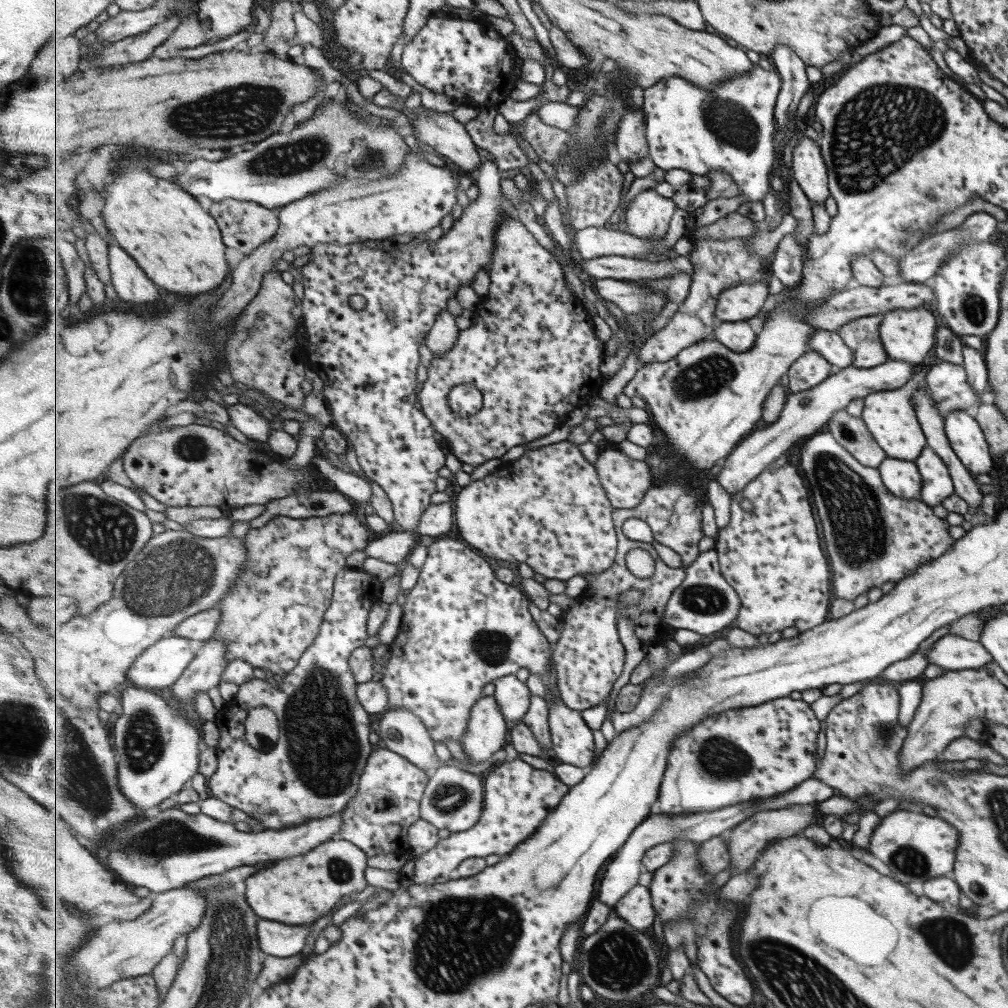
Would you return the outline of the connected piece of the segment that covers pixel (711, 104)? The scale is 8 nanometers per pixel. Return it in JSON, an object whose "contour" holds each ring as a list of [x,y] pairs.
{"contour":[[[756,64],[753,73],[721,83],[715,90],[701,90],[701,86],[683,78],[669,78],[645,89],[643,110],[647,116],[647,141],[651,158],[665,172],[679,168],[693,175],[709,175],[724,171],[741,186],[741,198],[747,202],[763,202],[771,192],[771,170],[777,158],[775,140],[779,137],[776,125],[776,107],[784,85],[775,69],[763,70]]]}

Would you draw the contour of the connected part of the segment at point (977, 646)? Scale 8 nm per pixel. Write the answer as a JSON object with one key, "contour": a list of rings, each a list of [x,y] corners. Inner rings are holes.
{"contour":[[[946,634],[934,638],[931,645],[924,658],[929,664],[935,664],[937,668],[943,670],[979,670],[992,662],[992,657],[979,641]]]}

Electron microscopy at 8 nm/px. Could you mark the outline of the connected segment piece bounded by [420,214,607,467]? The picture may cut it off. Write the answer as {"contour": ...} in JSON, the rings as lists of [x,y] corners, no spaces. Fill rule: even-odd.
{"contour":[[[514,214],[511,216],[505,216],[505,222],[501,224],[501,228],[497,230],[497,248],[493,252],[492,266],[489,268],[489,277],[491,280],[491,286],[489,288],[487,296],[482,298],[481,304],[478,304],[475,310],[474,325],[467,330],[461,330],[459,332],[459,340],[454,344],[453,350],[445,352],[443,356],[433,357],[430,365],[424,370],[424,379],[421,388],[421,404],[425,411],[425,414],[429,416],[429,420],[432,420],[433,426],[436,431],[442,435],[442,441],[445,445],[450,447],[450,451],[455,455],[461,463],[470,464],[473,467],[477,467],[483,464],[485,460],[491,460],[491,458],[501,458],[505,456],[505,452],[509,452],[513,446],[524,445],[527,442],[543,438],[547,434],[551,434],[557,426],[561,426],[569,412],[573,412],[581,402],[583,398],[587,396],[594,396],[600,394],[603,384],[607,381],[607,378],[601,376],[601,364],[603,360],[606,360],[605,355],[605,342],[601,342],[595,334],[595,324],[591,320],[591,316],[587,314],[585,306],[583,304],[575,304],[575,294],[573,290],[567,286],[565,278],[563,278],[563,267],[556,260],[555,255],[551,255],[539,242],[537,238],[525,228],[525,226],[519,221]],[[471,383],[474,384],[484,396],[483,408],[473,416],[459,417],[453,413],[451,406],[449,406],[449,392],[457,386],[457,384]]]}

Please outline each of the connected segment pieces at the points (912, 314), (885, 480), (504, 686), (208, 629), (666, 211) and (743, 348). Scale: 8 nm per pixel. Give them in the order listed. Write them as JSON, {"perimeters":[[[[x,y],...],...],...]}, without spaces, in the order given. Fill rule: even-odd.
{"perimeters":[[[[913,307],[910,310],[889,310],[880,316],[879,340],[887,354],[887,359],[896,361],[909,361],[909,363],[921,365],[921,360],[928,350],[931,350],[934,342],[935,320],[933,316],[921,307]]],[[[886,456],[876,469],[883,486],[891,494],[907,501],[921,500],[921,476],[913,461]]],[[[515,675],[497,678],[491,684],[490,692],[497,697],[505,720],[522,722],[531,708],[532,690],[526,681],[521,682]]],[[[215,607],[200,612],[193,617],[189,617],[177,626],[176,636],[181,638],[189,638],[189,640],[205,640],[209,641],[214,637],[219,623],[221,623],[223,612],[221,608]]],[[[653,187],[645,189],[637,197],[631,199],[625,209],[624,217],[627,228],[633,236],[638,236],[642,239],[664,238],[671,224],[673,224],[676,207],[675,201],[661,196],[659,191],[653,189]]],[[[747,321],[739,322],[718,322],[716,336],[725,346],[733,352],[749,352],[756,346],[757,336]]]]}

